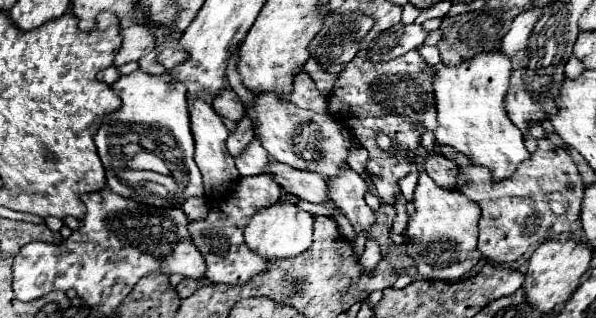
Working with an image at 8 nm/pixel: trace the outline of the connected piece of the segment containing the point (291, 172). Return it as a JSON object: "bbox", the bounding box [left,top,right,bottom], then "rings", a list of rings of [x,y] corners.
{"bbox":[266,160,330,204],"rings":[[[270,160],[266,164],[266,172],[272,174],[272,178],[290,194],[310,200],[314,204],[330,204],[328,198],[328,184],[326,178],[314,172],[304,172],[304,170],[294,170],[292,166],[280,164]]]}

